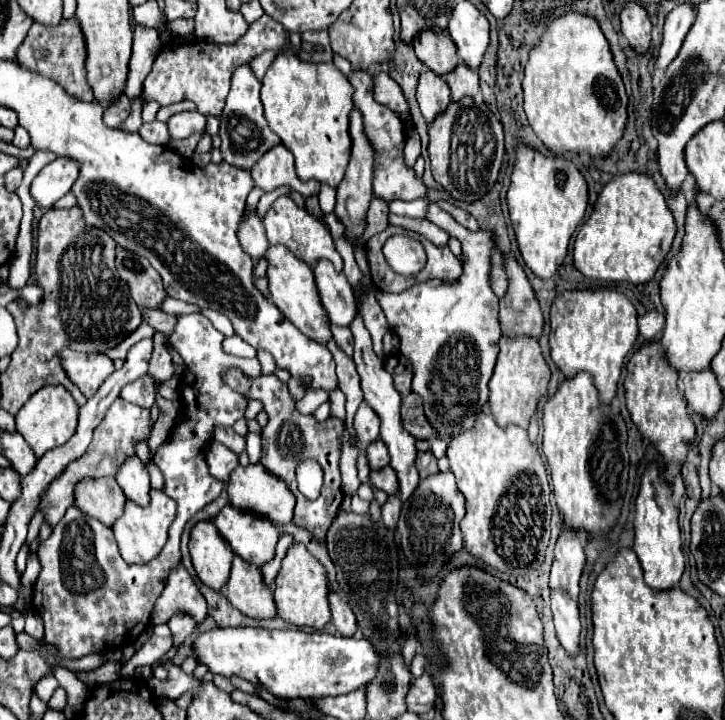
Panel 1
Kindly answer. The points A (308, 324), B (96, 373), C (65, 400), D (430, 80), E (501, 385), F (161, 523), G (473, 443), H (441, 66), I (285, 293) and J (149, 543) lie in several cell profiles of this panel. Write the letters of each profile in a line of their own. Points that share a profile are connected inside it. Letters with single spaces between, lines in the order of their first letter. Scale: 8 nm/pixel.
A I
B
C
D
E
F J
G
H

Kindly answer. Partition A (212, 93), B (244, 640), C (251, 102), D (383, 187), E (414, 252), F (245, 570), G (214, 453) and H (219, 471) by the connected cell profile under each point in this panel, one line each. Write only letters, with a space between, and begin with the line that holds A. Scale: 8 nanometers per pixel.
A
B
C
D
E
F
G H

